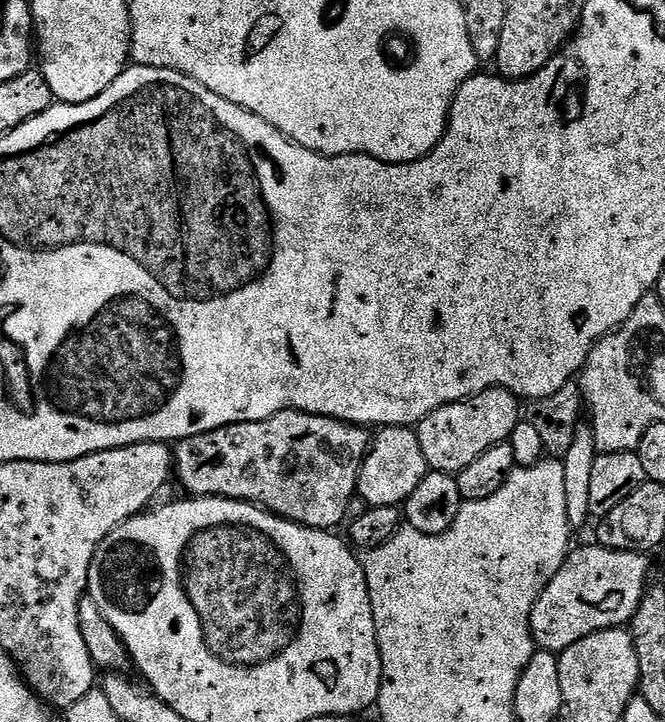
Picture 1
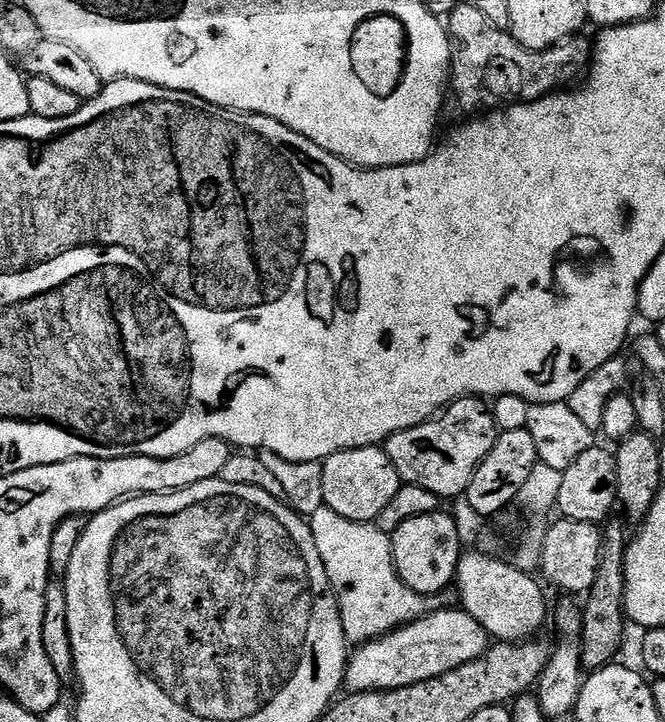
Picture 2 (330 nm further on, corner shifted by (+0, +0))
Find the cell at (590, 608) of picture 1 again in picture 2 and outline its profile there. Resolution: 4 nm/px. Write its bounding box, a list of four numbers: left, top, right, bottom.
[344,606,490,693]

